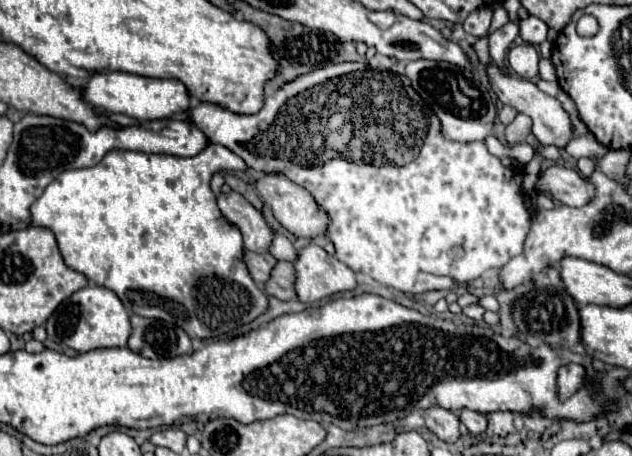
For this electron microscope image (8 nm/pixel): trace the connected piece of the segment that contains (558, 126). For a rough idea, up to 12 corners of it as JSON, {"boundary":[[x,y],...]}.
{"boundary":[[495,65],[489,81],[503,105],[531,115],[541,145],[575,139],[571,115],[519,75]]}

